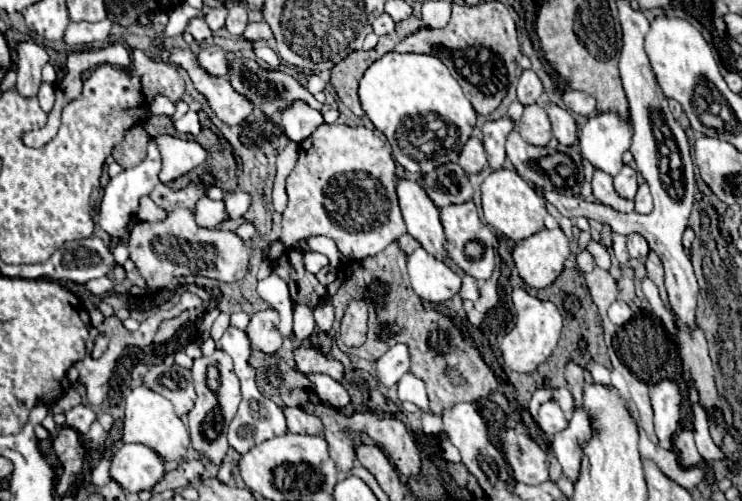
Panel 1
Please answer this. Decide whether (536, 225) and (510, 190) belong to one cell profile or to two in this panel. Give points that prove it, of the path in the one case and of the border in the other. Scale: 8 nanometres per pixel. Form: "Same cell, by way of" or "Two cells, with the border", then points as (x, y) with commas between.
Same cell, by way of (522, 210)

